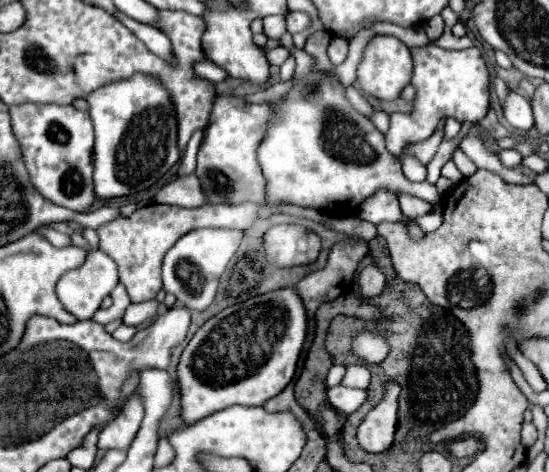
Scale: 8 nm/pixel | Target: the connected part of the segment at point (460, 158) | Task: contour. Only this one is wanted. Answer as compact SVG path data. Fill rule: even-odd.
M455 150L455 152L451 154L451 160L455 162L455 166L459 168L459 172L461 172L465 178L469 178L469 176L477 170L477 166L475 166L461 150Z

